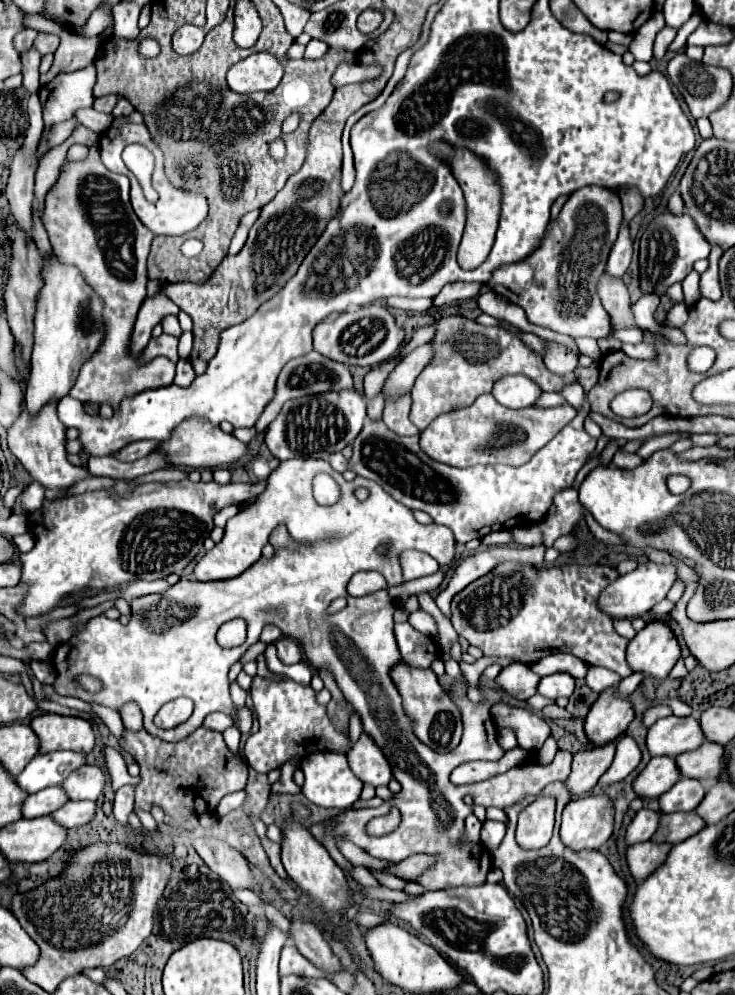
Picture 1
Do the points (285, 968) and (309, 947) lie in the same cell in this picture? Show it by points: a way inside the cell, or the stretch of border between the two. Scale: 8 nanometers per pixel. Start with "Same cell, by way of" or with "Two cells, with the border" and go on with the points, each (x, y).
Two cells, with the border (293, 943), (296, 946), (296, 949), (306, 959), (308, 959), (309, 962), (314, 963), (314, 965), (316, 965), (317, 968), (321, 967), (321, 969)

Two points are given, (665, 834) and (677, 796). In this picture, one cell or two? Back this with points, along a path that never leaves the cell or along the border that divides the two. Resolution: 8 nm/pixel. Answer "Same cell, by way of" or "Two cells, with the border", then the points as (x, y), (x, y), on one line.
Two cells, with the border (661, 814), (695, 811)

